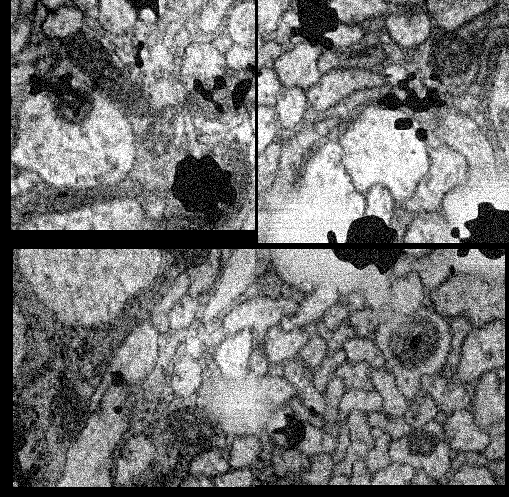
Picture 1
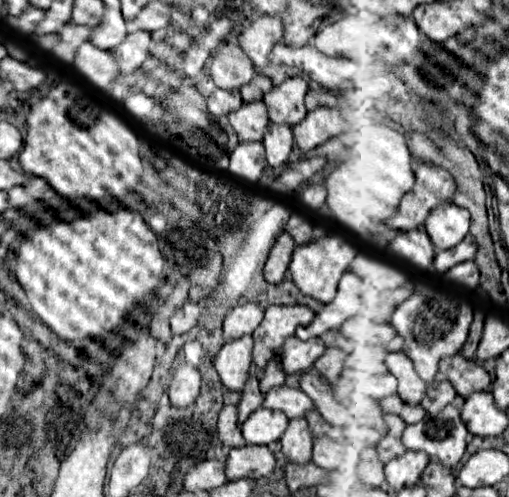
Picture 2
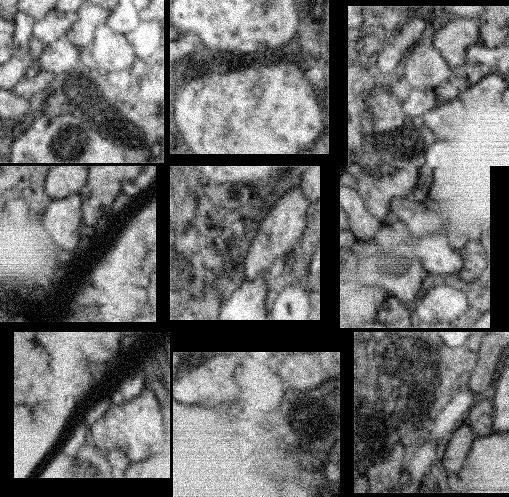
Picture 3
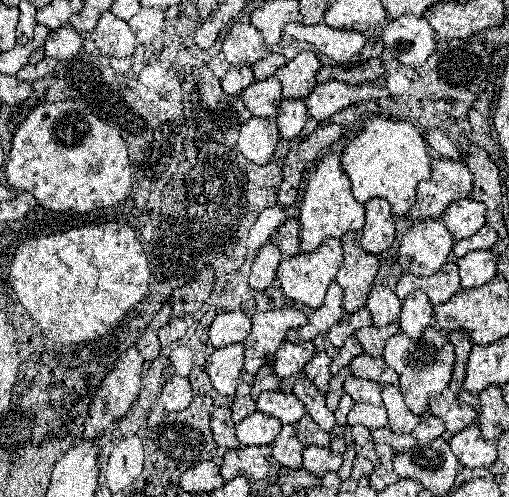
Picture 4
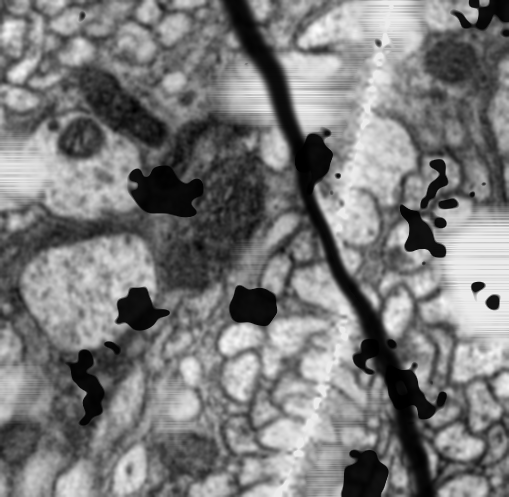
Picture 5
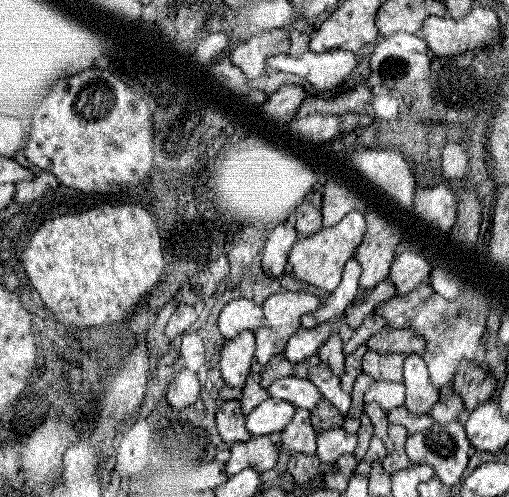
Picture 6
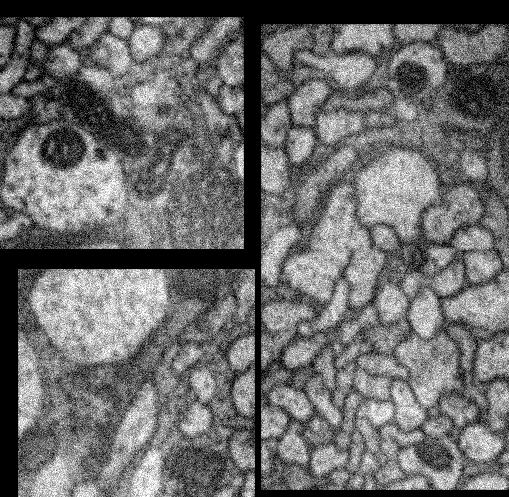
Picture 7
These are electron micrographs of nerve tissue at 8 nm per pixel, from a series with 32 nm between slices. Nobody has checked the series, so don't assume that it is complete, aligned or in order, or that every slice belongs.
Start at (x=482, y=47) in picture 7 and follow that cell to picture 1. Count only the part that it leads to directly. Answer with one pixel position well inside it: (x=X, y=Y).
(x=456, y=9)

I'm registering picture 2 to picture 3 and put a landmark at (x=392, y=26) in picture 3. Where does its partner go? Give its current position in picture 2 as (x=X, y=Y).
(x=202, y=25)

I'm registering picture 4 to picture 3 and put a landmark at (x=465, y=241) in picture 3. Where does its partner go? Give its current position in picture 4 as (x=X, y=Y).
(x=498, y=433)

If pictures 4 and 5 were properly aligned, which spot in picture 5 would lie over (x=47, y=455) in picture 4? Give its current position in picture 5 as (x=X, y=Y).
(x=49, y=466)

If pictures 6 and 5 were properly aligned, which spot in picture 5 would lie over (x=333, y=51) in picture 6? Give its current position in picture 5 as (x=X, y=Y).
(x=320, y=52)

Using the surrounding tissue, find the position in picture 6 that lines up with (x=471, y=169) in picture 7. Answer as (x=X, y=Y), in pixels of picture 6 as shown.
(x=452, y=166)

